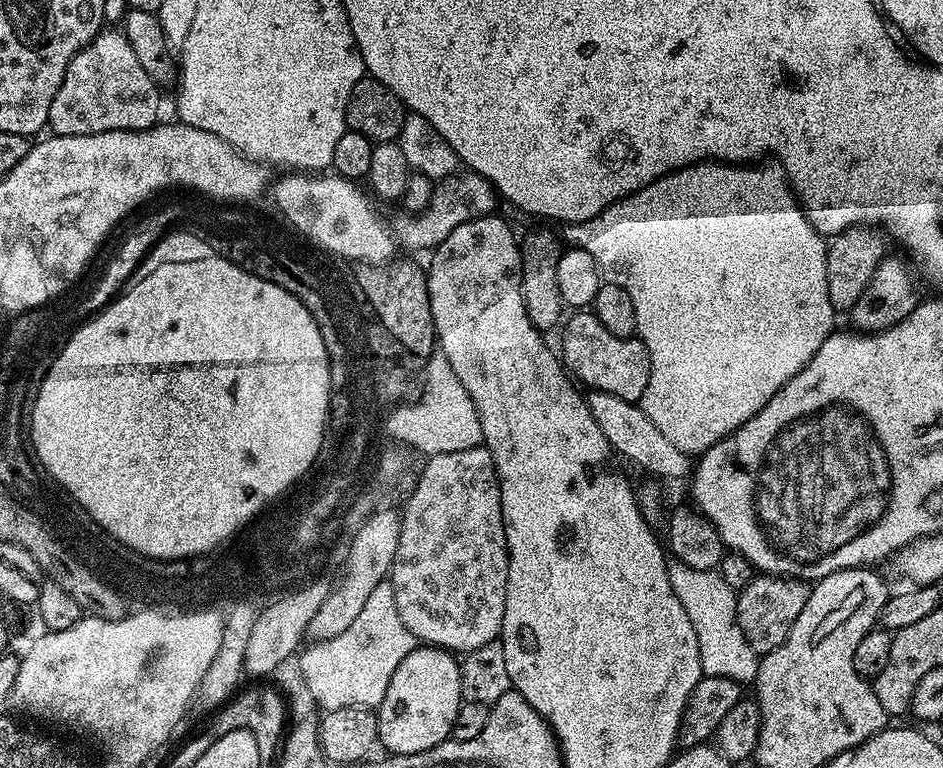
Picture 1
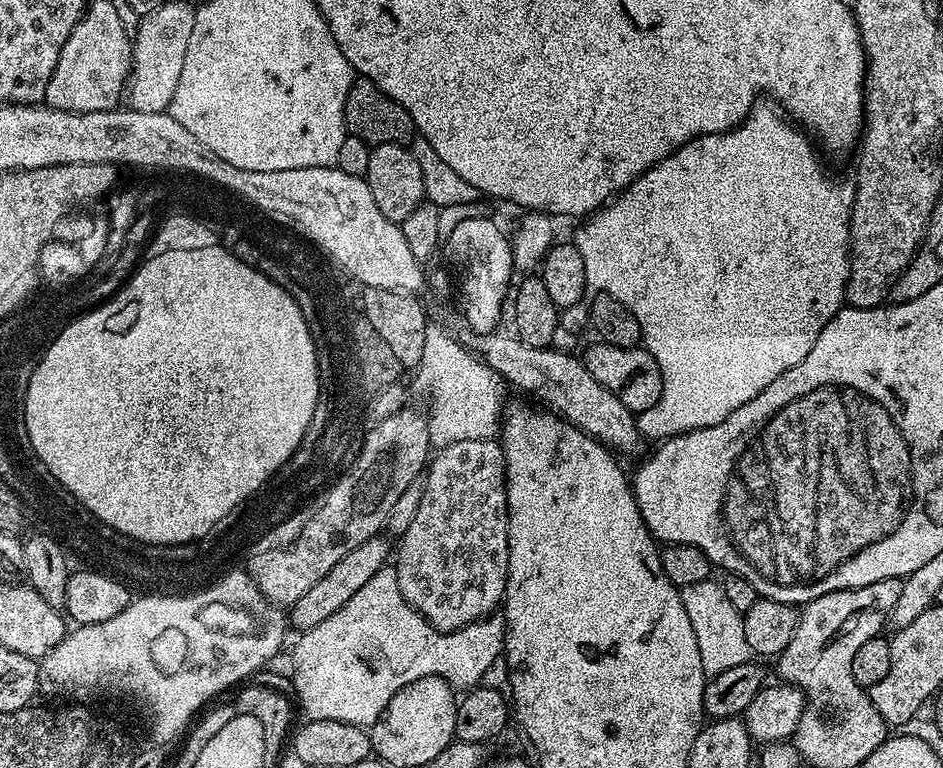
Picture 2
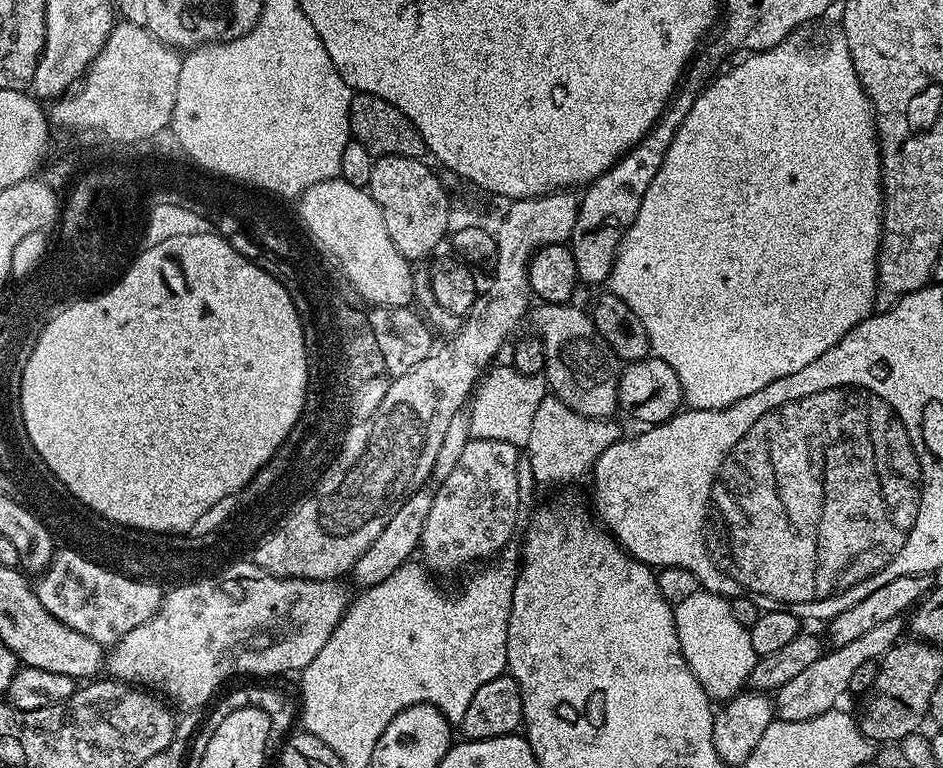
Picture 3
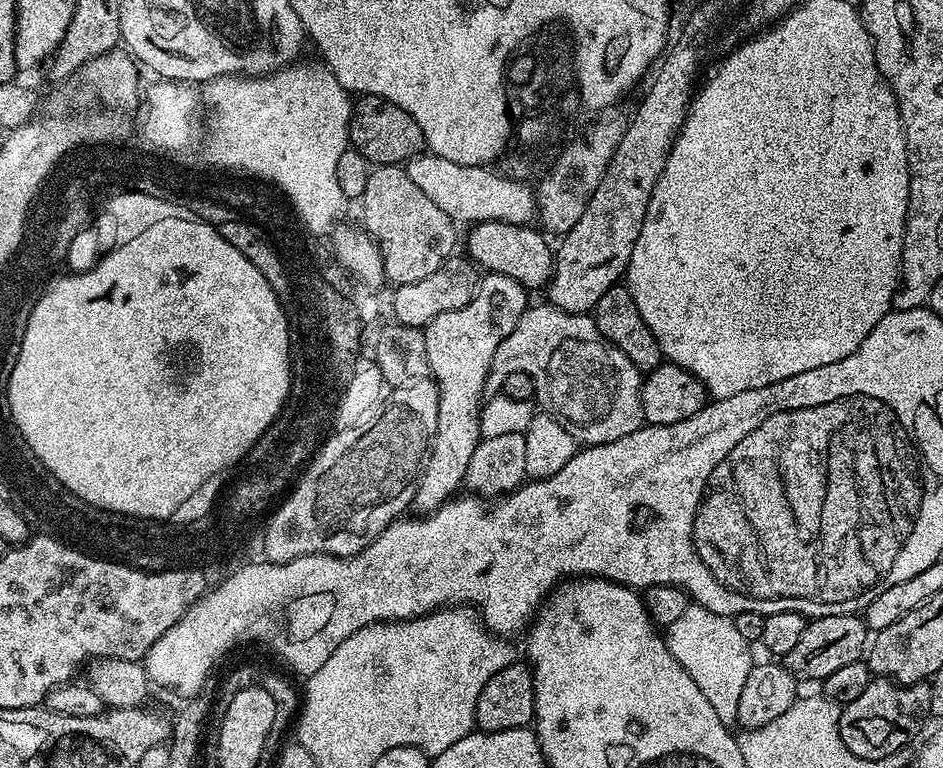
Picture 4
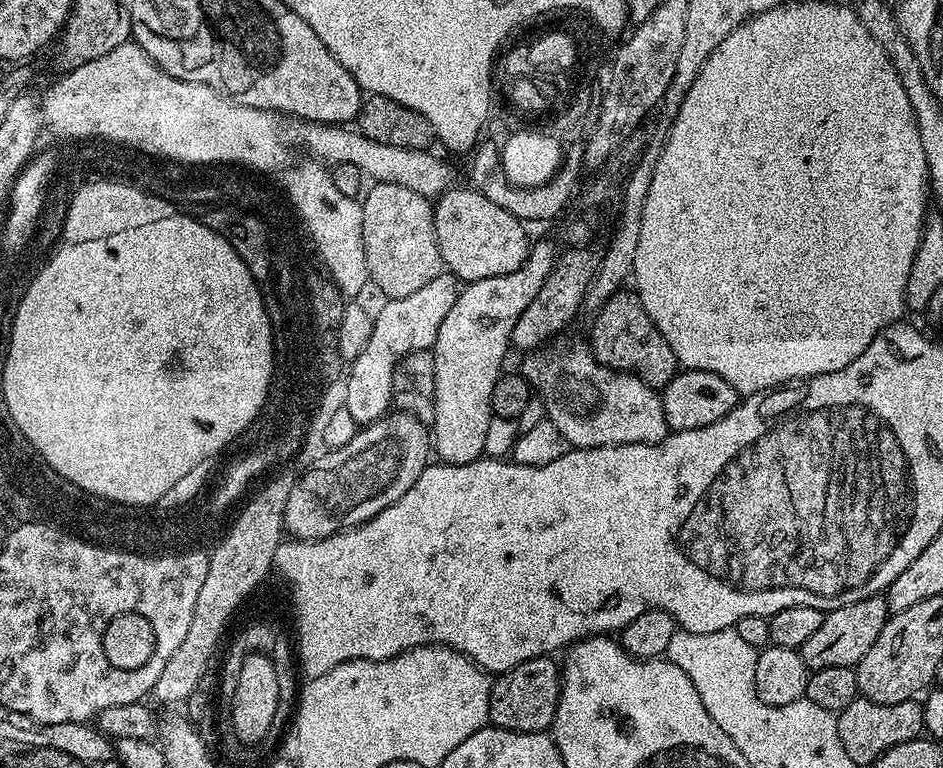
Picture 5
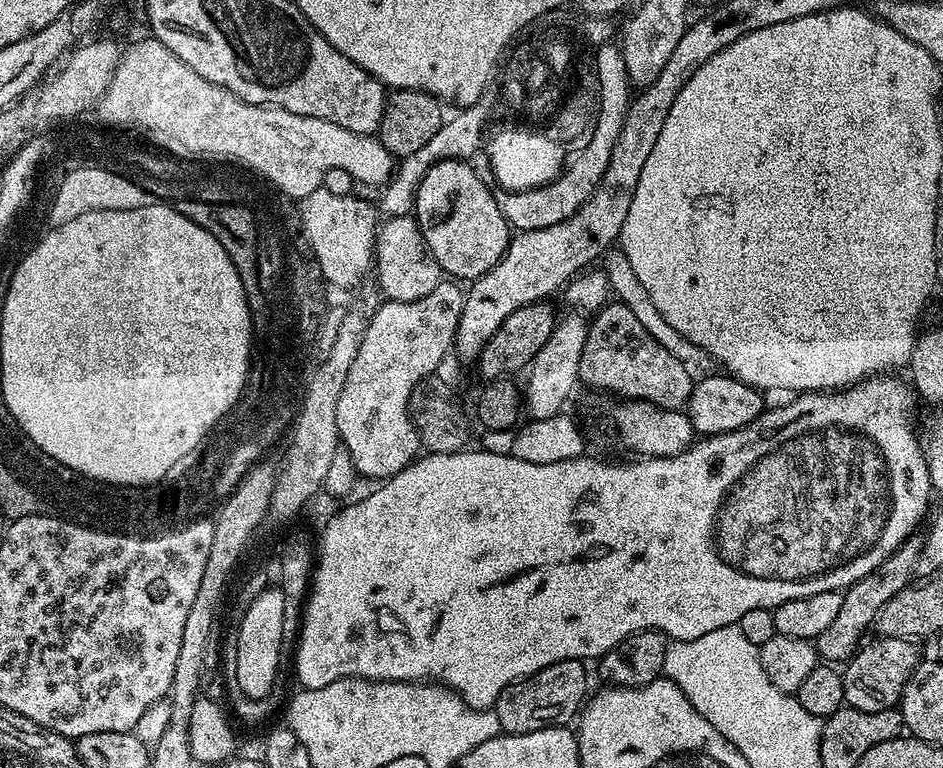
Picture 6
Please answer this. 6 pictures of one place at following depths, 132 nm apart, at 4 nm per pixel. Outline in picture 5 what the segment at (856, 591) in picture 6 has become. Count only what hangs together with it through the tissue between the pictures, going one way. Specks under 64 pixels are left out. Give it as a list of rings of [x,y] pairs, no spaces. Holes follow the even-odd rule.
[[[883,595],[862,598],[850,606],[835,608],[825,615],[822,626],[798,650],[802,662],[812,672],[817,672],[830,666],[846,666],[855,668],[857,662],[874,646],[878,634],[882,634],[882,626],[886,626],[890,613],[887,599]]]

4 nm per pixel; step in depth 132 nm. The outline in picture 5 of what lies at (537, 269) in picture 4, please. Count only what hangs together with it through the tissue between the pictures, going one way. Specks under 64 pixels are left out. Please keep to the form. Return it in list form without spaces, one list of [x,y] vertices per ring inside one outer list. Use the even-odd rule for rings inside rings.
[[[453,186],[434,204],[434,226],[444,268],[462,282],[494,278],[525,267],[530,239],[522,221],[484,197],[472,186]]]

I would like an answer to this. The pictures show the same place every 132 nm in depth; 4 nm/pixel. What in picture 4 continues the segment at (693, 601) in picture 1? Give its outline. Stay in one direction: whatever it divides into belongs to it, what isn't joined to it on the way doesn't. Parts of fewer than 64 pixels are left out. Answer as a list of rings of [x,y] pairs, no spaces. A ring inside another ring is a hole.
[[[689,603],[688,609],[666,628],[666,643],[670,654],[678,658],[678,666],[694,678],[698,690],[714,706],[714,714],[722,723],[729,726],[736,724],[738,714],[738,698],[742,698],[742,686],[746,686],[746,678],[754,667],[750,642],[738,634],[732,617],[714,614],[701,604]]]

